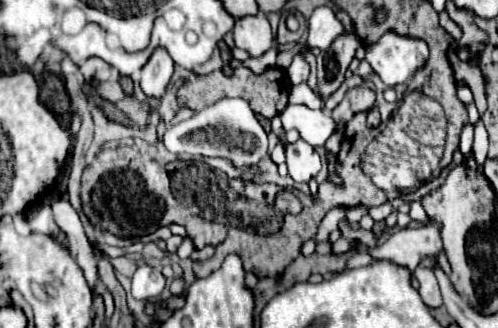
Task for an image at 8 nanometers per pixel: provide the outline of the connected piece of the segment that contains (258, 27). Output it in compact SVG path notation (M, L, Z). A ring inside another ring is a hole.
M246 16L234 24L236 46L246 50L250 56L262 56L274 46L274 32L266 16Z

